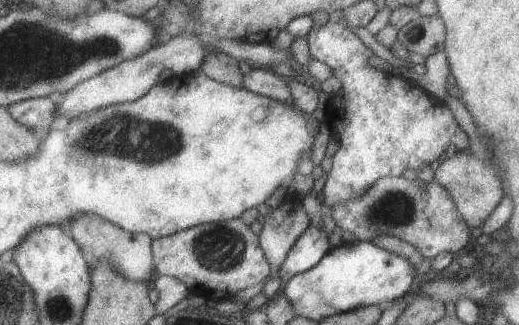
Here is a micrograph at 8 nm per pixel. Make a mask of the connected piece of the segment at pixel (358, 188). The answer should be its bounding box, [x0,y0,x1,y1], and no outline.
[307,18,469,207]

